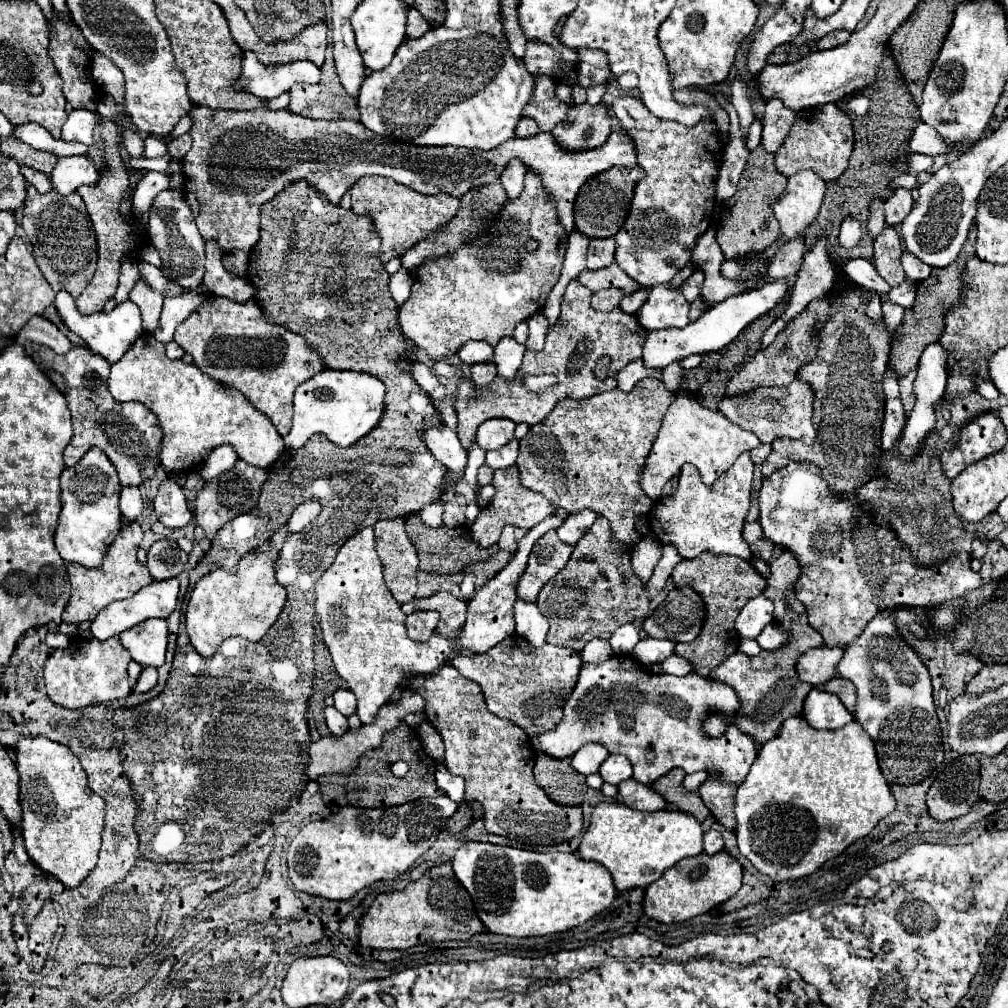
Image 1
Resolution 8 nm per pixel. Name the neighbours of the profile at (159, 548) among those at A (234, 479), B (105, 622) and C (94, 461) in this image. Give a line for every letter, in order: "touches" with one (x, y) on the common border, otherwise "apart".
A: apart
B: touches (165, 579)
C: apart

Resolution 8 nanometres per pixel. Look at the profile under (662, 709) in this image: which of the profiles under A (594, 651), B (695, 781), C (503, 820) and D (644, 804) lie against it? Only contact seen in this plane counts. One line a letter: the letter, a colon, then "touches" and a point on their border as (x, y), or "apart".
A: touches (599, 662)
B: touches (698, 771)
C: touches (533, 747)
D: touches (641, 781)

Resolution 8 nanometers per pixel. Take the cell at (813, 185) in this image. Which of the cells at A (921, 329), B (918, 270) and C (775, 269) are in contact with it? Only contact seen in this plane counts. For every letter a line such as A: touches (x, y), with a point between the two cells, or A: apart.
A: apart
B: apart
C: touches (792, 238)

